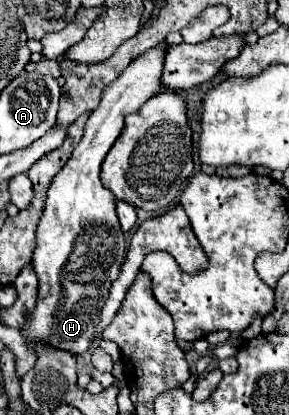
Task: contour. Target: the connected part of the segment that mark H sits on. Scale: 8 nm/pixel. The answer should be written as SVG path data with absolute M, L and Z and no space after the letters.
M161 42L137 56L123 74L107 86L101 104L91 112L85 134L67 164L53 178L45 210L37 226L37 246L31 258L39 280L37 306L21 326L21 336L37 354L35 346L51 346L71 354L83 354L93 344L101 308L107 302L111 284L125 262L125 238L115 214L115 196L101 182L101 164L123 130L123 118L157 94L167 44Z

